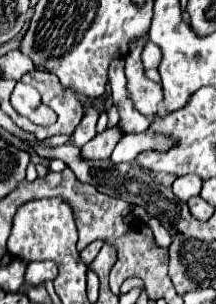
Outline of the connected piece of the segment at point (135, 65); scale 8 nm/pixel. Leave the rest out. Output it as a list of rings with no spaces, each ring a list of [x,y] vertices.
[[[148,37],[146,39],[134,39],[134,45],[130,45],[124,75],[128,79],[126,89],[130,93],[134,109],[146,117],[154,117],[158,113],[158,105],[162,99],[162,87],[160,87],[160,83],[154,83],[154,81],[144,77],[140,53],[142,53],[142,47],[146,41],[148,41]]]

